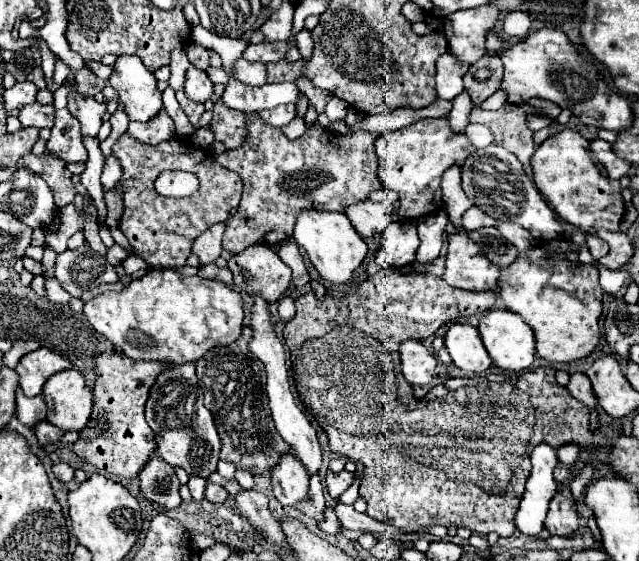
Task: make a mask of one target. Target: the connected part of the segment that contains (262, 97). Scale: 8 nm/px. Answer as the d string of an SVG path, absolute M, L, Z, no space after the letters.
M231 78L227 84L227 90L223 94L223 102L229 108L241 110L247 114L247 112L269 110L279 104L289 104L289 102L295 104L297 96L299 96L299 90L291 82L265 84L265 86L253 88L253 86L245 86L245 84L237 82L235 78Z

